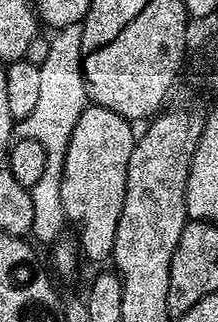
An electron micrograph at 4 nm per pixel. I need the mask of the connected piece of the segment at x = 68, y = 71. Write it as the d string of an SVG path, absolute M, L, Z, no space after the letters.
M81 24L65 25L50 37L48 55L44 58L44 63L38 66L38 70L40 71L40 91L36 94L36 107L32 110L32 115L28 115L24 120L17 122L16 133L18 137L32 139L35 143L40 143L40 147L44 147L44 151L48 155L40 179L30 188L32 212L35 214L32 219L32 237L35 242L47 241L47 243L53 243L63 236L68 229L64 203L60 203L60 183L64 175L64 155L68 151L68 143L72 139L72 130L75 129L77 121L80 120L80 115L86 110L88 104L86 80L82 74Z

